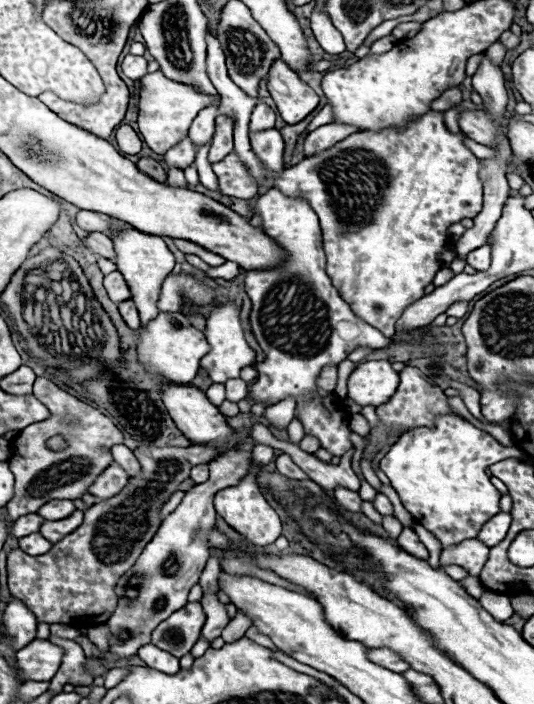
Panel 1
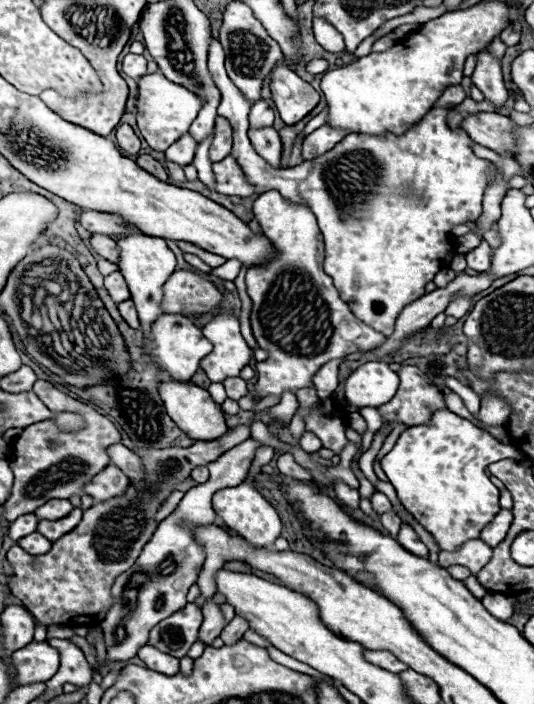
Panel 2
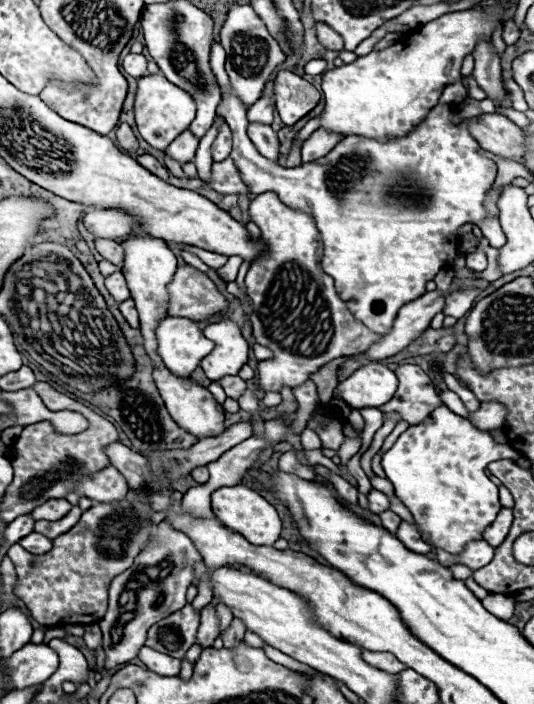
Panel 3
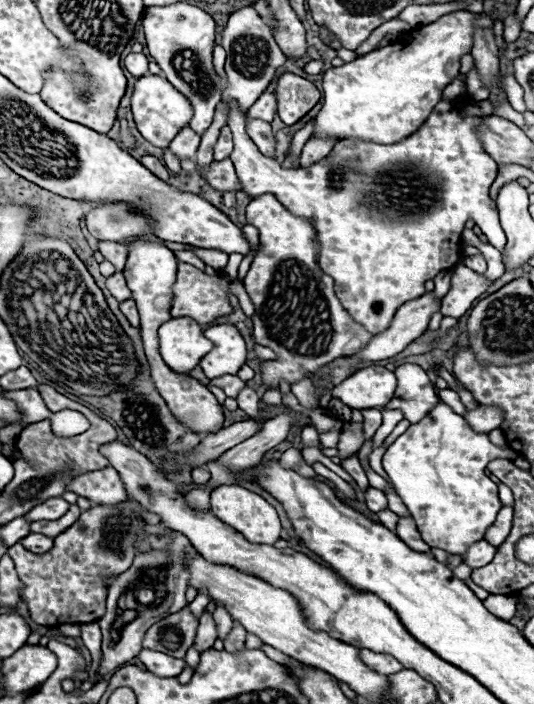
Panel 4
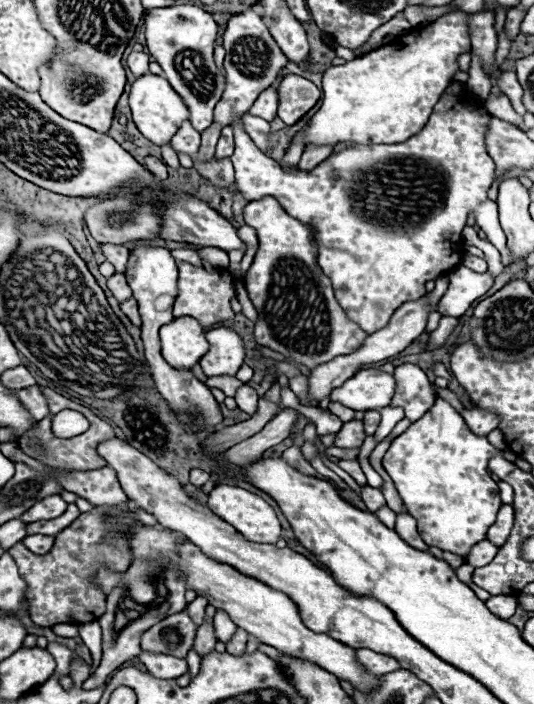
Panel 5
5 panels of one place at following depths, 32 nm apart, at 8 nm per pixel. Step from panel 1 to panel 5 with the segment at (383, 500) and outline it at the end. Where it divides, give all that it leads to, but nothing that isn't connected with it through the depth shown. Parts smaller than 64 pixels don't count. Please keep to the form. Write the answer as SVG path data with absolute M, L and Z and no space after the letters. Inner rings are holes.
M372 486L362 488L362 500L364 500L364 504L368 506L370 512L376 512L378 508L386 506L386 500L384 500L382 492L378 488L372 488Z

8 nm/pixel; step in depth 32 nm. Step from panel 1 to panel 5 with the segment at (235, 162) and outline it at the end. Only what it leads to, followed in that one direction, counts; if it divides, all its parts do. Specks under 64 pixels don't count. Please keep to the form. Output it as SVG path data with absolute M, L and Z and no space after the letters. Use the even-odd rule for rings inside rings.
M212 158L210 162L194 162L196 170L208 178L214 186L218 188L230 188L230 186L236 186L234 182L234 168L232 168L232 162L230 158L222 158L222 160L216 160Z

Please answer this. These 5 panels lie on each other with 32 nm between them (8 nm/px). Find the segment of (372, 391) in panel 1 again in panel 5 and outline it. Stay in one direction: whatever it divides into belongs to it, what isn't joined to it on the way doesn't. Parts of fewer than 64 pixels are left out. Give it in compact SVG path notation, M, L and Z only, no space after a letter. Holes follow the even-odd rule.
M366 368L356 372L344 386L332 390L330 400L340 402L352 410L380 410L390 404L396 380L380 368Z

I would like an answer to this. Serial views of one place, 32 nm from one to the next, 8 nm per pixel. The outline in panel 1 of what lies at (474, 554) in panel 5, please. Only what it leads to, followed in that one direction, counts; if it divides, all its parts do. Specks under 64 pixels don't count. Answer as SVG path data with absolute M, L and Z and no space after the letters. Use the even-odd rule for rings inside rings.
M476 538L474 540L464 540L456 546L444 548L442 556L440 556L440 562L442 562L442 566L448 566L448 564L462 566L462 568L468 570L470 576L478 578L482 566L488 560L488 552L490 552L490 548L484 546L480 540L476 540Z

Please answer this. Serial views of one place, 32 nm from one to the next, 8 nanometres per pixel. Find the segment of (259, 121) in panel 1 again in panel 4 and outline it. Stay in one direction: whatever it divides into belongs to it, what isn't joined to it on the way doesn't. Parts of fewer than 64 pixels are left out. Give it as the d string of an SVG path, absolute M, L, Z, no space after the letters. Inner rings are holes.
M264 92L264 94L254 102L254 106L246 112L248 118L260 118L260 120L264 120L264 122L272 122L274 114L276 114L276 98L274 98L272 92Z

